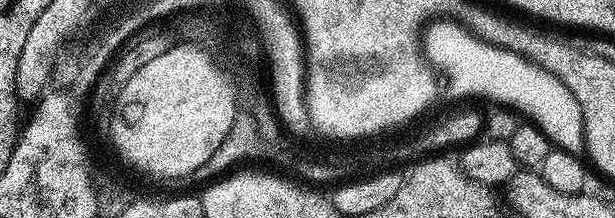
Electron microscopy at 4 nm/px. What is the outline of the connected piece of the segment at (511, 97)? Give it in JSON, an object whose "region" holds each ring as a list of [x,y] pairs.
{"region":[[[440,17],[433,20],[432,24],[424,35],[423,56],[427,57],[427,64],[435,71],[440,71],[446,81],[446,93],[454,99],[462,97],[486,97],[493,104],[509,107],[527,117],[529,122],[535,125],[547,140],[555,148],[566,150],[569,153],[581,154],[585,150],[585,137],[583,135],[583,113],[580,111],[576,97],[564,83],[560,82],[558,76],[553,76],[550,72],[544,71],[538,64],[524,59],[523,56],[516,55],[515,52],[500,48],[498,45],[488,44],[480,40],[477,34],[470,32],[459,20],[450,17]]]}

